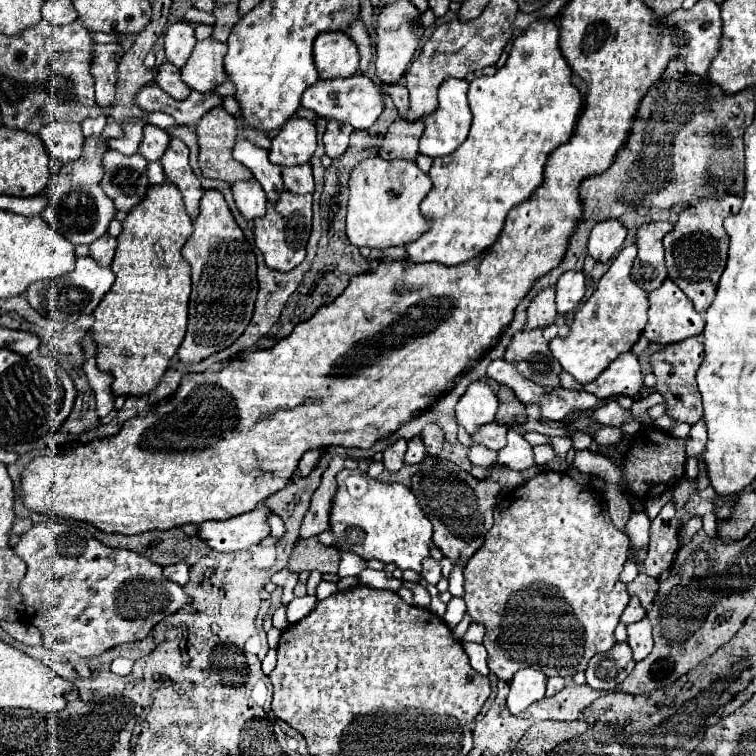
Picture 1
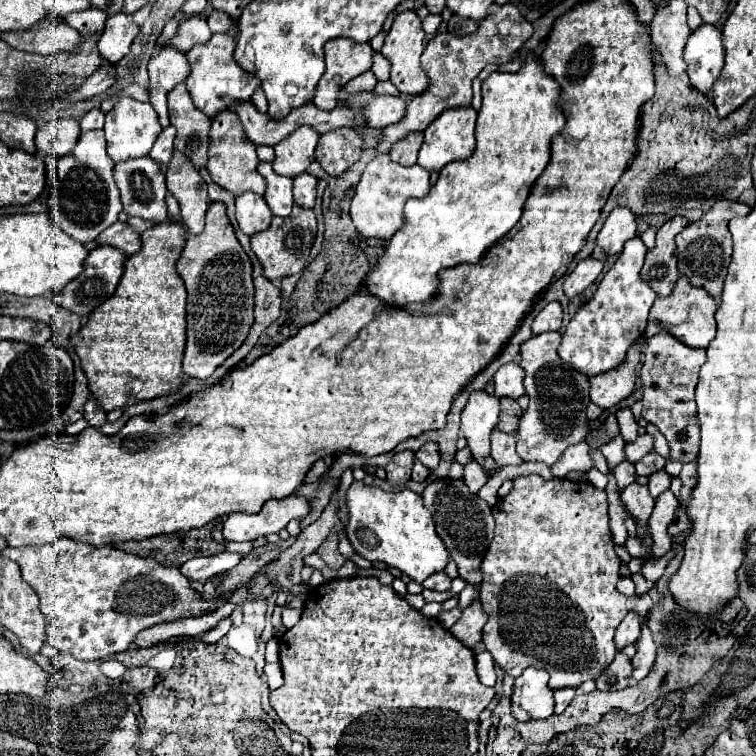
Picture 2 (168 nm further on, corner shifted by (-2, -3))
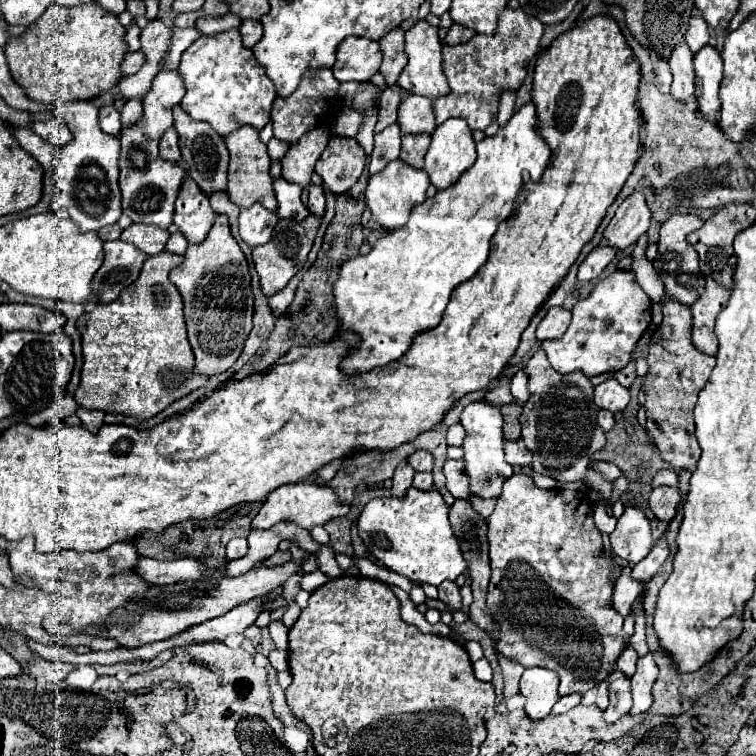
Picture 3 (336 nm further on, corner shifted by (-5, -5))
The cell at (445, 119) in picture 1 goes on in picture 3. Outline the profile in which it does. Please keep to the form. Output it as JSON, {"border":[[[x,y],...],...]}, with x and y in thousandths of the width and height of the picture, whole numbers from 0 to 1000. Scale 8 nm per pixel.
{"border":[[[595,157],[577,168],[577,173],[571,176],[569,197],[563,202],[561,226],[579,253],[595,247],[627,213],[627,181],[616,160]]]}

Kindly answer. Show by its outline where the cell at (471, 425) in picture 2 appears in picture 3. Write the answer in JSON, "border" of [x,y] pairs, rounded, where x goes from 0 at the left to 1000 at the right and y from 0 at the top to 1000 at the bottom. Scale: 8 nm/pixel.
{"border":[[[627,530],[622,533],[611,549],[608,560],[616,567],[616,581],[614,581],[614,610],[616,610],[616,626],[622,628],[622,644],[624,655],[635,655],[640,660],[661,657],[667,636],[680,626],[677,615],[669,612],[667,597],[664,597],[664,546],[661,538],[648,536],[646,530]]]}

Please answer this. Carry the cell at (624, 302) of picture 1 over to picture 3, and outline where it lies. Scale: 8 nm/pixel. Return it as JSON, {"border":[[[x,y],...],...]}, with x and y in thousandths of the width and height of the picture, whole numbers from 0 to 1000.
{"border":[[[812,358],[794,372],[778,396],[770,396],[757,409],[757,427],[741,448],[720,451],[728,480],[741,493],[770,491],[775,499],[807,493],[828,485],[833,467],[847,443],[862,427],[862,398],[839,369],[836,358]]]}

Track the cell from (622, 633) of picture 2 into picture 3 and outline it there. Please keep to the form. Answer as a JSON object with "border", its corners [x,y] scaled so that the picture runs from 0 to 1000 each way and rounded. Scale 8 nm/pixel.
{"border":[[[828,853],[825,861],[820,864],[817,874],[815,874],[815,882],[817,882],[823,890],[828,890],[831,896],[836,896],[836,890],[839,890],[839,880],[841,880],[841,872],[844,872],[841,858],[839,858],[836,853]]]}

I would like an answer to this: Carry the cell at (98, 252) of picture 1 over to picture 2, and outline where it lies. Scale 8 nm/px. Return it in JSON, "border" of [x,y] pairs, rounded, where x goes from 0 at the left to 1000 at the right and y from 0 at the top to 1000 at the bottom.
{"border":[[[149,295],[147,300],[142,300],[136,306],[136,311],[131,311],[128,316],[131,324],[147,324],[160,329],[165,337],[179,337],[187,329],[187,308],[179,306],[171,295]]]}

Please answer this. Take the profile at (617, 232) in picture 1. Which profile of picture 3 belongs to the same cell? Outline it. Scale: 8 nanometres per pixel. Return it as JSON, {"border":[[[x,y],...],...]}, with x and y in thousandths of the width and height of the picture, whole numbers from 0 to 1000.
{"border":[[[833,258],[815,279],[804,300],[799,303],[802,324],[812,329],[828,329],[839,324],[860,300],[860,276],[854,274],[852,258]]]}

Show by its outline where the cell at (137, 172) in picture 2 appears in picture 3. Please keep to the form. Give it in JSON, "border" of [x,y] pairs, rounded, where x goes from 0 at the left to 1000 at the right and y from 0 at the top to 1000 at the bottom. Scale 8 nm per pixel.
{"border":[[[238,89],[233,91],[214,91],[196,126],[188,131],[190,142],[190,160],[164,171],[159,176],[159,250],[161,250],[161,276],[177,295],[198,295],[214,303],[228,298],[230,284],[230,266],[238,250],[238,242],[246,226],[238,218],[222,216],[209,205],[209,187],[214,176],[228,168],[228,142],[235,139],[243,128],[241,97]]]}

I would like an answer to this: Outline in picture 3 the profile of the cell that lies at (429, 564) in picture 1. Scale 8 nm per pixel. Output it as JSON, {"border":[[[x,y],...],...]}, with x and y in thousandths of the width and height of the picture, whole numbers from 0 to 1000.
{"border":[[[587,769],[585,774],[579,774],[579,792],[585,798],[590,798],[595,806],[606,808],[611,803],[608,798],[608,784],[606,784],[606,774],[598,769]]]}

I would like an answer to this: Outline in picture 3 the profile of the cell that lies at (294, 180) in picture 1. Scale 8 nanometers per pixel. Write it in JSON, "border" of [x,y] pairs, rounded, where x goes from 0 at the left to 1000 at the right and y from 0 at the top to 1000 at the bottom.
{"border":[[[407,245],[407,279],[418,287],[429,284],[429,250],[423,245]]]}

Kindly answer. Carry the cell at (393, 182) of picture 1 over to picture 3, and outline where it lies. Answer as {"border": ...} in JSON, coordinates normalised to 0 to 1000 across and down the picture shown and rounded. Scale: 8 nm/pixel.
{"border":[[[524,210],[519,216],[513,216],[503,229],[492,231],[487,245],[484,245],[484,274],[489,276],[492,287],[511,303],[511,306],[521,306],[529,303],[532,298],[537,298],[540,284],[545,271],[553,271],[563,263],[563,250],[569,247],[566,231],[556,224],[545,224],[542,218],[537,218],[534,213]]]}

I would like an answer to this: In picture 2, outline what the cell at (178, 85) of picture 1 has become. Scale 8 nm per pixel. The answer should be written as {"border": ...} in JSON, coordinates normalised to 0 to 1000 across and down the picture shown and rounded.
{"border":[[[237,110],[237,115],[231,115],[221,131],[224,131],[226,165],[234,171],[231,197],[247,205],[247,210],[263,226],[266,221],[274,218],[276,210],[279,157],[274,157],[274,152],[269,152],[253,136],[242,110]]]}

